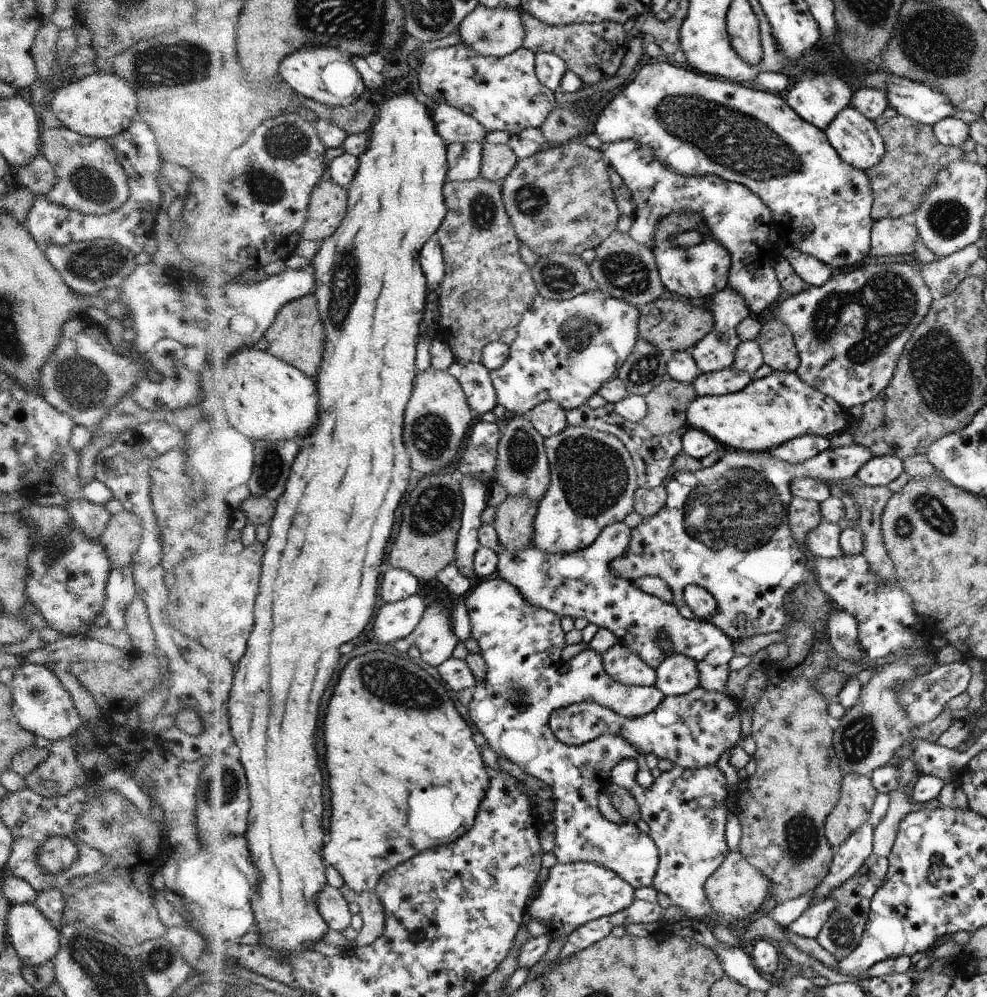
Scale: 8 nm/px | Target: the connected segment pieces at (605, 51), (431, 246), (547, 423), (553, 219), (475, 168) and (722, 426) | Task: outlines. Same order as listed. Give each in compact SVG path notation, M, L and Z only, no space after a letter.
M519 8L520 18L526 30L523 47L532 52L554 53L563 57L567 70L574 72L584 84L596 84L618 72L627 50L626 33L621 24L615 22L576 23L568 26L550 26Z
M438 235L432 236L426 247L420 252L420 264L428 272L430 288L439 291L440 286L446 280L447 262L444 254L444 248Z
M546 401L538 404L526 416L544 439L560 434L567 427L567 410L558 402Z
M582 140L568 141L564 145L548 146L528 158L522 159L501 183L501 193L505 209L521 244L526 244L539 257L552 252L580 255L584 250L599 247L614 234L618 220L617 201L612 196L612 184L608 178L608 168L602 154L586 145Z
M452 143L449 145L450 181L469 181L480 176L483 164L483 143Z
M772 371L766 377L753 380L737 393L697 396L687 408L688 424L691 428L709 433L727 450L769 452L799 436L830 438L848 431L848 414L832 399L800 380L796 372Z

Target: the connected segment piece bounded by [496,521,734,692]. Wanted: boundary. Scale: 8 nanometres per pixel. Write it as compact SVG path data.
M624 521L615 522L608 526L590 547L570 554L548 554L547 552L540 552L540 549L532 546L524 548L524 550L504 550L504 548L499 548L497 550L498 566L496 566L496 576L500 580L508 581L508 584L512 584L514 588L519 588L528 604L532 604L536 608L545 608L547 611L555 612L558 616L569 616L574 621L576 618L586 618L588 622L596 624L599 628L611 630L614 636L618 638L620 644L632 648L655 670L667 658L662 652L662 646L660 646L660 636L664 634L666 640L670 640L674 654L684 654L695 660L699 666L700 687L708 689L708 692L724 692L726 690L728 672L730 672L728 662L734 656L732 640L728 638L727 633L716 628L712 622L688 619L679 611L677 605L664 602L658 596L642 592L628 578L614 576L611 563L618 556L624 556L630 546L631 528L626 526Z

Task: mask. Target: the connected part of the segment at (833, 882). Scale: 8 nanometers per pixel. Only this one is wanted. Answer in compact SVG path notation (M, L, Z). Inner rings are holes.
M869 822L862 824L838 848L835 848L831 859L831 868L826 878L814 888L814 898L810 906L830 898L834 888L840 888L846 880L858 873L864 862L872 853L872 842L875 826Z

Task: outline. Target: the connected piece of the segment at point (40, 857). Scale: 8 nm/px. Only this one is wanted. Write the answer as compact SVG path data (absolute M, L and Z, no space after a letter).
M66 836L48 838L36 852L36 862L42 870L50 874L60 874L72 866L78 858L78 846Z

